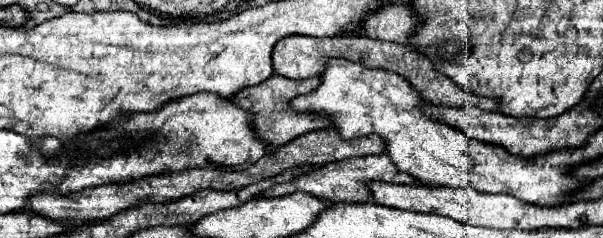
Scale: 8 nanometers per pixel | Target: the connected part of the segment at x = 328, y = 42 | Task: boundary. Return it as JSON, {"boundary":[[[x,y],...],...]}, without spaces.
{"boundary":[[[288,36],[288,38],[282,38],[272,52],[276,74],[280,74],[284,78],[292,78],[292,80],[320,76],[326,68],[326,60],[330,60],[330,58],[346,58],[352,62],[360,62],[368,68],[382,68],[382,70],[396,72],[398,76],[402,76],[404,80],[408,80],[412,84],[412,88],[418,92],[420,98],[424,98],[424,102],[430,102],[436,106],[478,106],[482,110],[500,108],[498,102],[472,96],[468,90],[460,88],[448,76],[444,76],[442,72],[436,72],[436,68],[432,68],[432,62],[426,56],[422,56],[416,50],[410,50],[406,44],[380,42],[380,40],[372,40],[368,36],[332,36],[332,38]]]}

